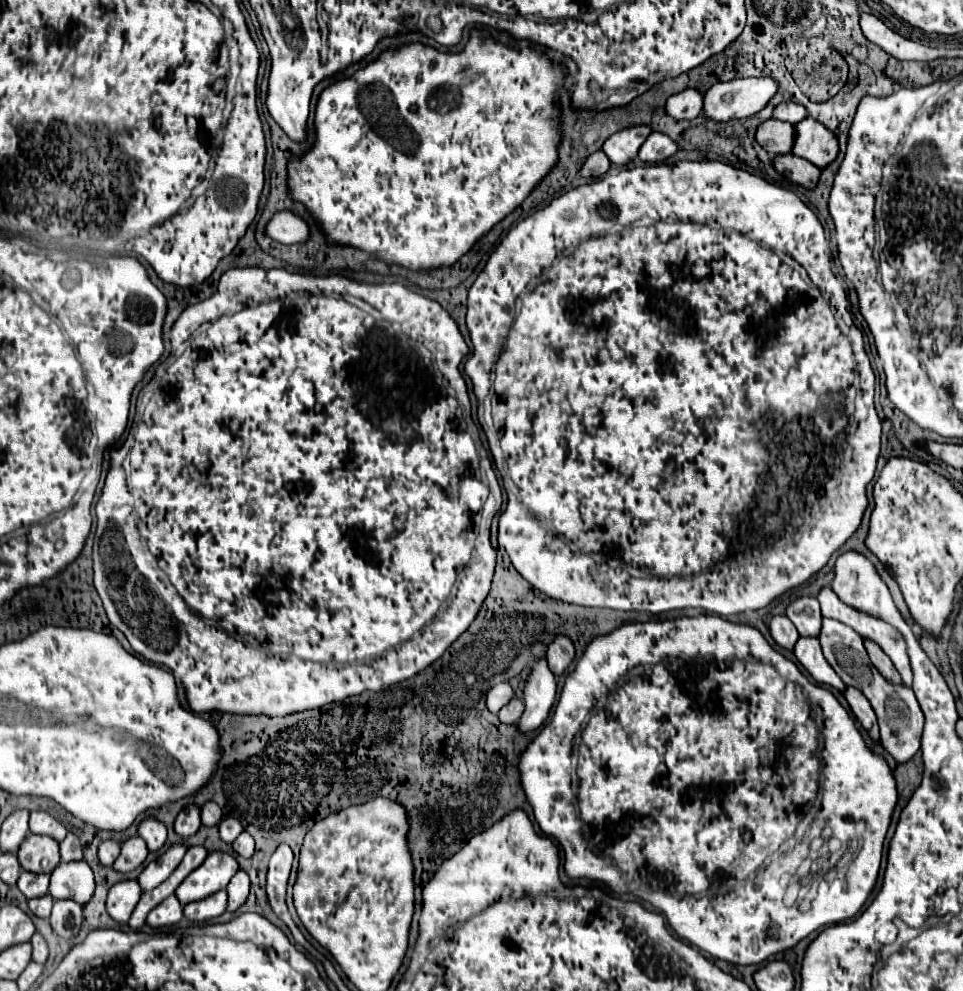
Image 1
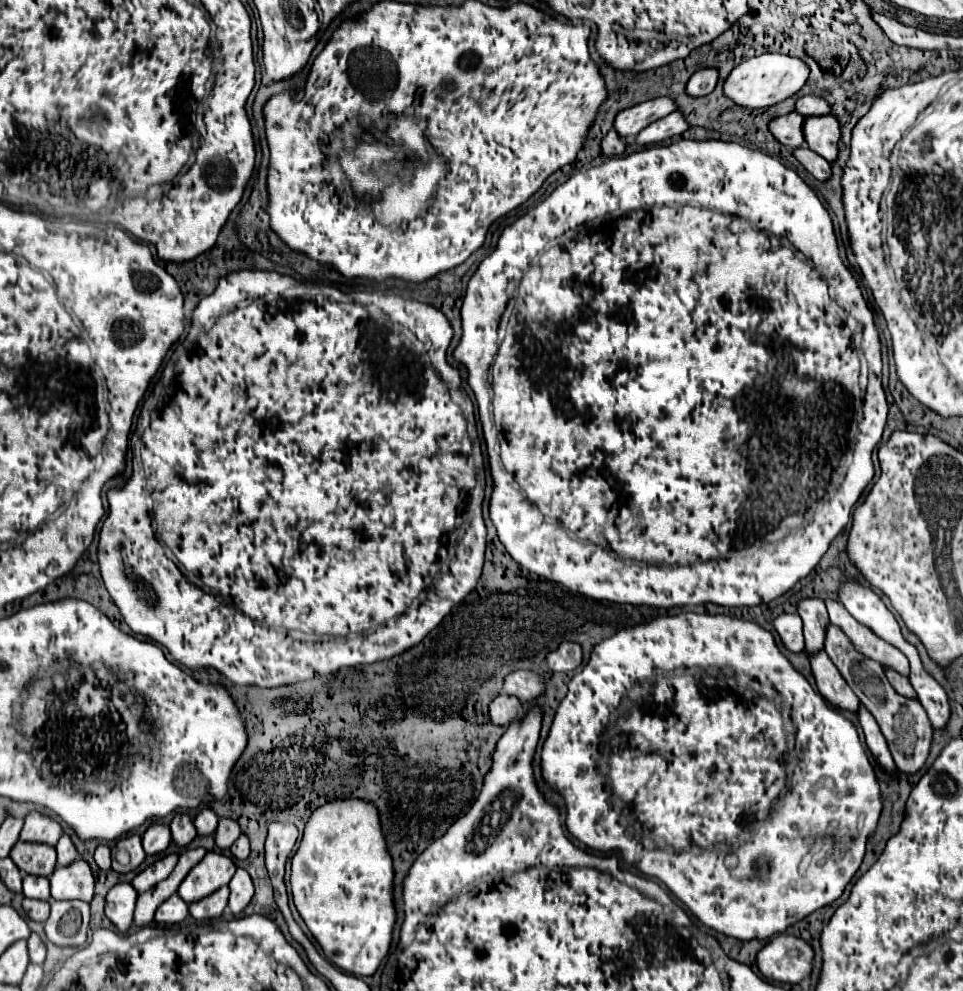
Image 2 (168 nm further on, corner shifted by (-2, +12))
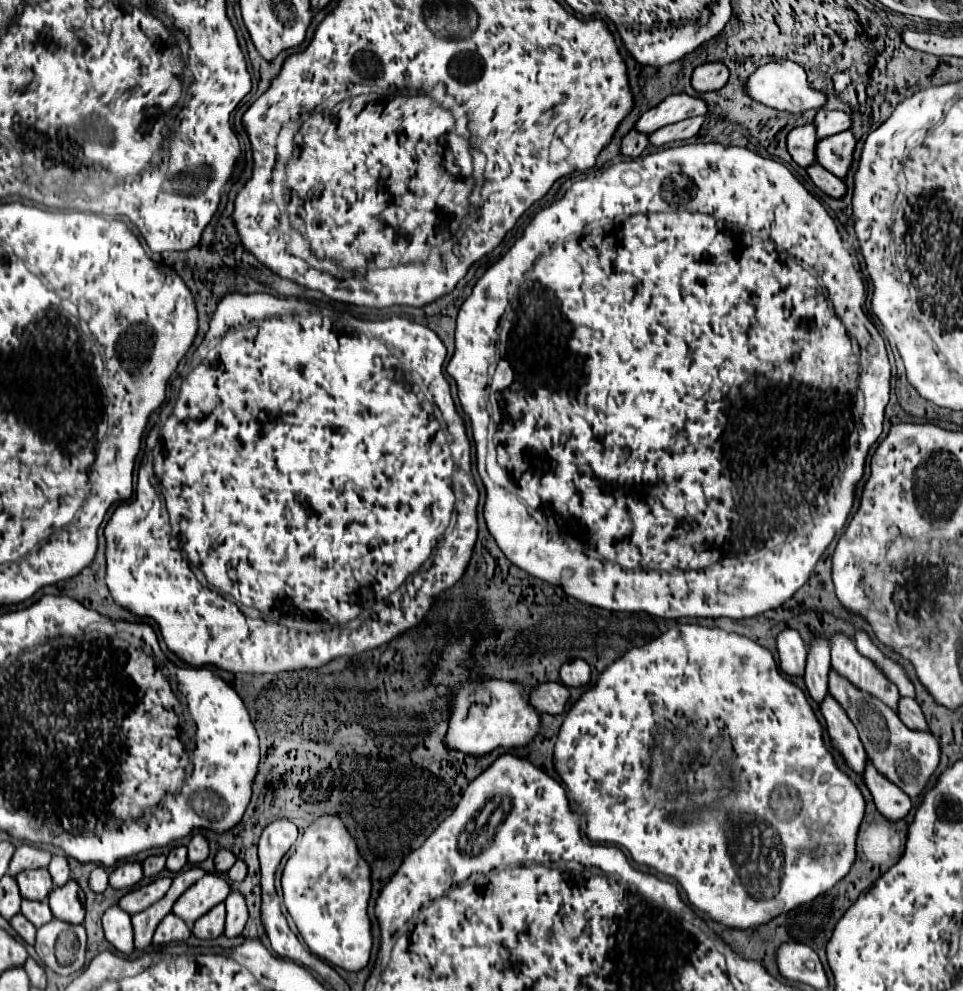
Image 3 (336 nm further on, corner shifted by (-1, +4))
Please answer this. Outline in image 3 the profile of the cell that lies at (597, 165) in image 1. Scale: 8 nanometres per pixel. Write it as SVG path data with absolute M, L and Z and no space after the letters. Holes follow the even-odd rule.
M632 130L622 140L622 154L624 156L630 156L630 158L636 158L636 156L640 156L648 148L648 144L650 144L648 142L648 134L642 134L638 130Z

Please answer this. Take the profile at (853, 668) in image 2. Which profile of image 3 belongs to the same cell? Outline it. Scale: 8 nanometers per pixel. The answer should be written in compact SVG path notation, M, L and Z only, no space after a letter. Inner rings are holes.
M830 672L830 694L844 708L844 712L856 726L872 766L884 778L888 778L892 784L904 790L912 800L918 798L928 786L928 780L936 772L940 762L940 746L936 738L930 732L908 730L896 712L892 712L876 698L870 698L870 694L858 694L858 690L850 686L850 682L846 682L844 678L838 678L834 672Z

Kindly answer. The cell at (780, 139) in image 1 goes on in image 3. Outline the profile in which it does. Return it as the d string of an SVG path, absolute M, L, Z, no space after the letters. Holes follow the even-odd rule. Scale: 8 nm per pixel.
M814 124L794 128L788 134L788 152L792 160L802 168L808 168L816 162L816 144L818 144L818 138L816 138Z

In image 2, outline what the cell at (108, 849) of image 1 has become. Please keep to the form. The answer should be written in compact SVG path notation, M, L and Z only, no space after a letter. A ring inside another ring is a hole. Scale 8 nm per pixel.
M99 844L97 850L95 850L95 862L97 862L103 870L109 870L109 868L111 868L111 848L105 846L105 844Z

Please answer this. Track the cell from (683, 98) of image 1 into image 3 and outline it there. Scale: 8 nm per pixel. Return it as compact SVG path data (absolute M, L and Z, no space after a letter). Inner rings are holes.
M704 62L692 72L692 86L698 92L720 90L728 82L728 68L722 62Z

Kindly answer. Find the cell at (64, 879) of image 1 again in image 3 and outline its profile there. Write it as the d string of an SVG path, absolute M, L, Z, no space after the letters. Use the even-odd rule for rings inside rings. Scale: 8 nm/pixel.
M68 880L68 884L62 888L54 888L48 896L48 904L50 904L54 918L68 922L68 924L82 924L84 906L82 906L80 892L82 890L74 880Z

